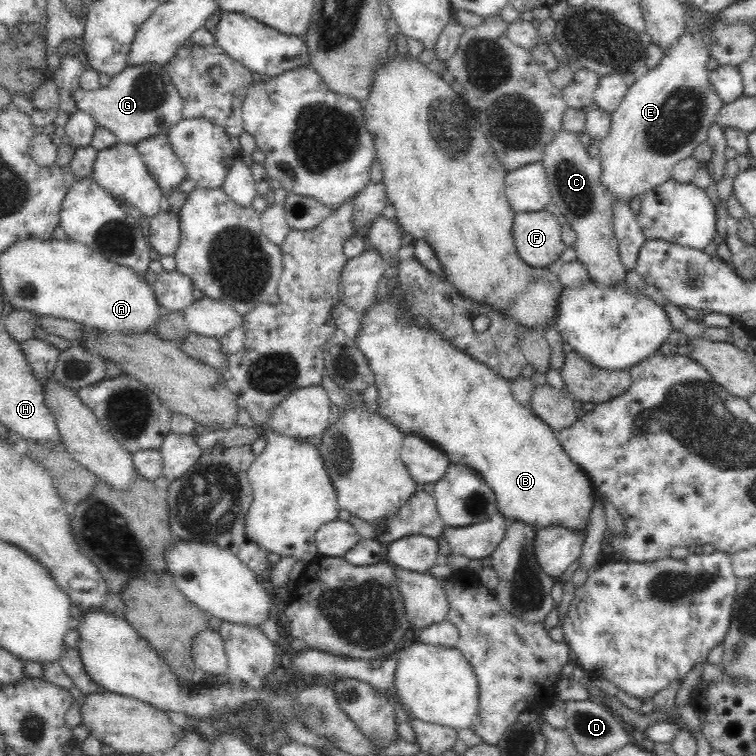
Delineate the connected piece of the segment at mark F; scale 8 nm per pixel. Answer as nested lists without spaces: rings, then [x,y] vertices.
[[[545,210],[539,212],[516,212],[511,229],[514,247],[522,262],[532,267],[553,267],[558,256],[566,250],[562,242],[561,225],[557,218]]]

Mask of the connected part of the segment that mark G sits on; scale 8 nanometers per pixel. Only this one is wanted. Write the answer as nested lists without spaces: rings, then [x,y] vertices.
[[[143,62],[128,65],[120,74],[111,78],[105,88],[73,90],[73,101],[78,111],[94,117],[98,125],[112,131],[118,141],[135,144],[158,133],[167,133],[181,118],[183,98],[180,96],[166,65]]]

